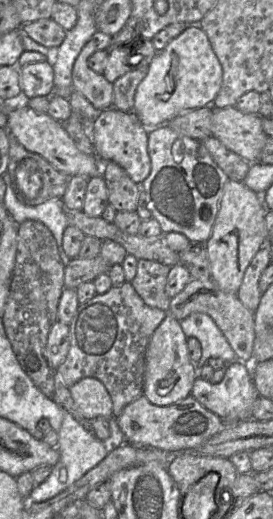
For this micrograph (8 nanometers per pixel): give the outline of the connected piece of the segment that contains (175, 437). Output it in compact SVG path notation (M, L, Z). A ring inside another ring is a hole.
M143 394L116 417L126 443L151 446L167 452L196 449L222 429L222 419L203 407L192 395L168 406L152 404Z

